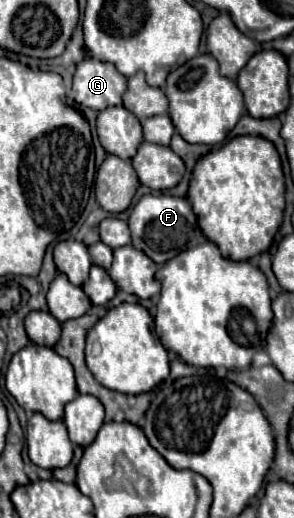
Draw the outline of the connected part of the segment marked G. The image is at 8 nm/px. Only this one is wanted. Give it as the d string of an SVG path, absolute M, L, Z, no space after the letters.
M87 57L77 65L73 75L71 99L83 107L103 111L107 107L121 105L125 89L127 79L117 73L113 65Z

